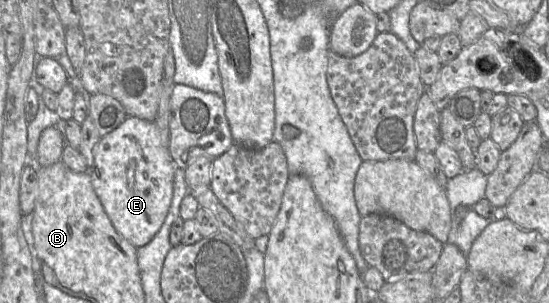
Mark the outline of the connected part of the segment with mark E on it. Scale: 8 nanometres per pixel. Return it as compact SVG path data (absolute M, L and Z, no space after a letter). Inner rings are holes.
M127 116L127 118L118 126L116 129L110 133L103 136L99 142L95 145L93 149L94 163L93 166L89 169L89 174L92 180L93 189L98 196L108 218L110 219L112 225L116 231L127 241L129 241L135 247L141 247L146 245L151 241L151 239L158 232L162 226L165 217L169 211L172 195L173 195L173 179L174 173L177 169L170 153L168 146L163 144L163 137L161 137L161 132L155 123L155 121L146 121L137 117Z

